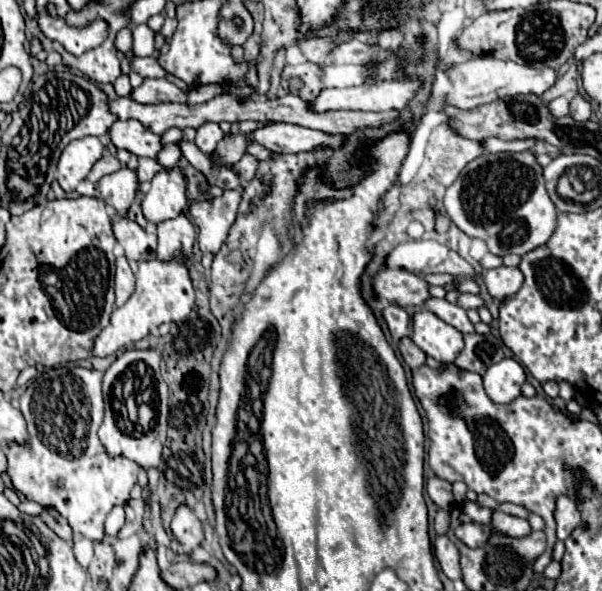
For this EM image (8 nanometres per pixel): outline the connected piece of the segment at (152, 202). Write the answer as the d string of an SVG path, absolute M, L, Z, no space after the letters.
M163 169L153 177L151 189L141 205L145 219L153 225L175 219L187 205L185 177L177 169L173 169L171 173Z

